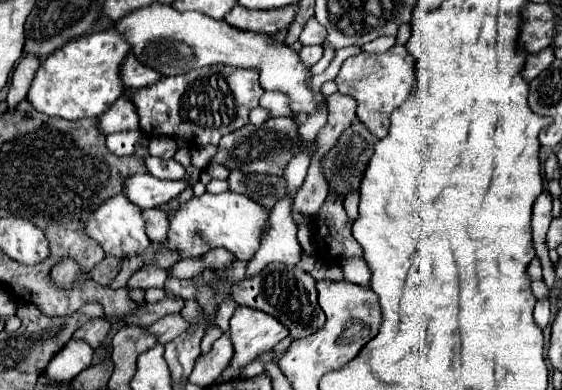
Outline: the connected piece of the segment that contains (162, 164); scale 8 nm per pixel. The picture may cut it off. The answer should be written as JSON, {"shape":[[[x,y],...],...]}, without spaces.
{"shape":[[[146,157],[148,173],[158,179],[184,179],[184,167],[176,159],[158,159],[158,157]]]}

